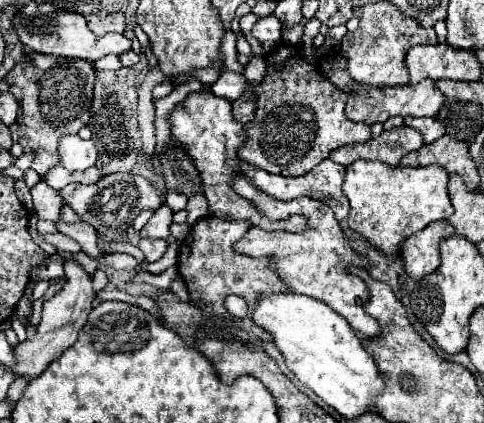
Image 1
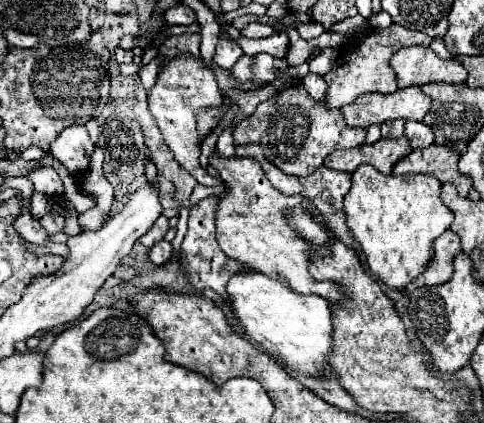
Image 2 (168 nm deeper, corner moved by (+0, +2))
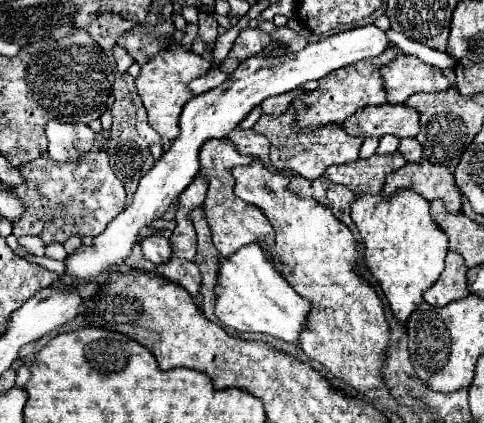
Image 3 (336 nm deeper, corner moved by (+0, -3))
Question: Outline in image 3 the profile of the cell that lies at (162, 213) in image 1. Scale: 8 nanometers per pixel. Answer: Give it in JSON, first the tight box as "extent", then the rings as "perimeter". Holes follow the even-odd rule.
{"extent":[140,236,172,264],"perimeter":[[[146,236],[140,242],[140,246],[142,246],[144,256],[154,264],[162,264],[162,260],[168,260],[172,256],[170,242],[164,236]]]}

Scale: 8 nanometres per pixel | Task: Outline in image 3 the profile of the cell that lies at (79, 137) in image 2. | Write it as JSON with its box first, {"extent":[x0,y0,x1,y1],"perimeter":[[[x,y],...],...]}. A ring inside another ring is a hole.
{"extent":[46,120,96,162],"perimeter":[[[50,120],[46,124],[46,138],[50,158],[68,162],[88,154],[96,134],[86,124],[64,124],[60,120]]]}

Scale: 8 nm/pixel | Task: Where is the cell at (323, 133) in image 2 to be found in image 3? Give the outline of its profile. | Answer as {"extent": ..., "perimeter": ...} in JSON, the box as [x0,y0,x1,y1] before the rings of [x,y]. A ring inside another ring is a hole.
{"extent":[254,104,364,180],"perimeter":[[[292,104],[280,116],[262,114],[260,120],[254,124],[254,132],[270,140],[270,160],[276,170],[290,170],[294,174],[300,174],[306,180],[320,178],[326,166],[358,160],[360,146],[364,142],[364,136],[350,136],[340,124],[326,124],[326,126],[304,130],[296,122],[296,108]]]}

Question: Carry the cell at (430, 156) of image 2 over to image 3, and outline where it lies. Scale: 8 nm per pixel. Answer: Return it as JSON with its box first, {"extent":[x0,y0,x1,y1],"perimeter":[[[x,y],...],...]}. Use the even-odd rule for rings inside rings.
{"extent":[382,160,462,212],"perimeter":[[[428,160],[404,164],[400,170],[392,172],[386,178],[382,192],[386,196],[390,196],[400,188],[410,188],[410,190],[426,196],[426,200],[440,198],[440,200],[444,200],[444,204],[450,212],[458,212],[462,206],[462,194],[454,182],[454,176],[442,164],[432,164]]]}

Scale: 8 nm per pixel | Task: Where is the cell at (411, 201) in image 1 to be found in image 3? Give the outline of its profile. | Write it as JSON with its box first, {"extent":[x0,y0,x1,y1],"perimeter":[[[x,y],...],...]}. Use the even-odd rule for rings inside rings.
{"extent":[352,190,448,322],"perimeter":[[[396,190],[392,196],[362,194],[352,204],[352,220],[364,242],[364,260],[380,282],[384,296],[400,322],[422,302],[422,292],[438,280],[448,254],[448,236],[430,216],[430,202],[414,190]]]}

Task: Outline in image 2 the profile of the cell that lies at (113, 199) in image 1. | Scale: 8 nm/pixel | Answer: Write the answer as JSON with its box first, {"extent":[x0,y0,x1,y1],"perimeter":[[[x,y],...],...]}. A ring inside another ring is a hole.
{"extent":[26,167,64,195],"perimeter":[[[38,167],[32,173],[28,173],[26,177],[34,183],[34,189],[40,193],[46,193],[46,195],[62,195],[64,193],[62,181],[52,167]]]}

